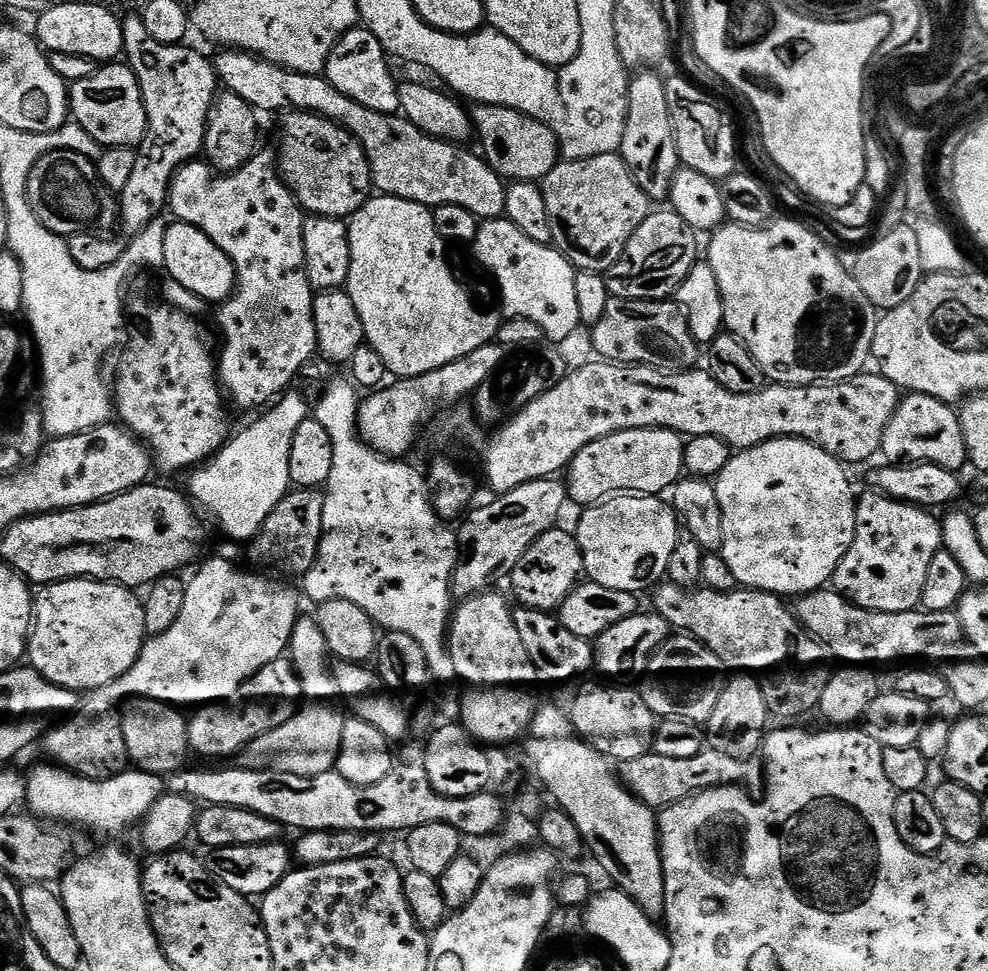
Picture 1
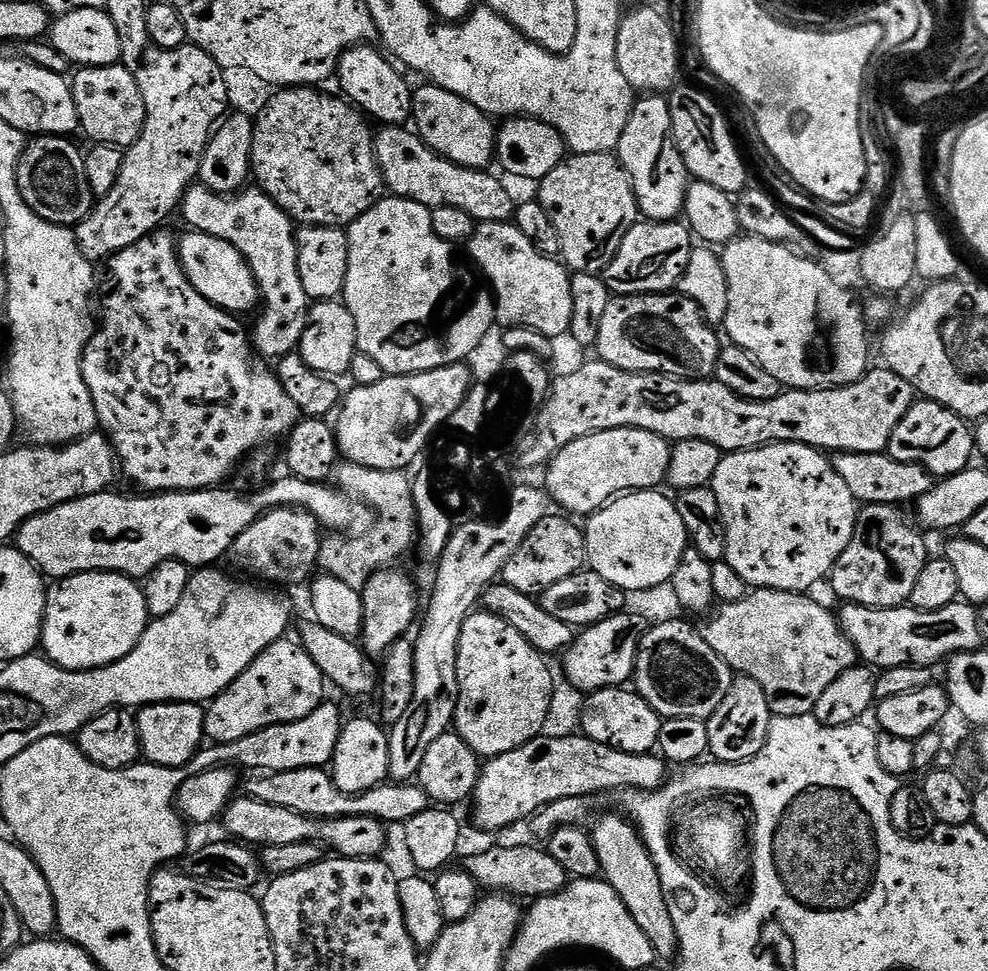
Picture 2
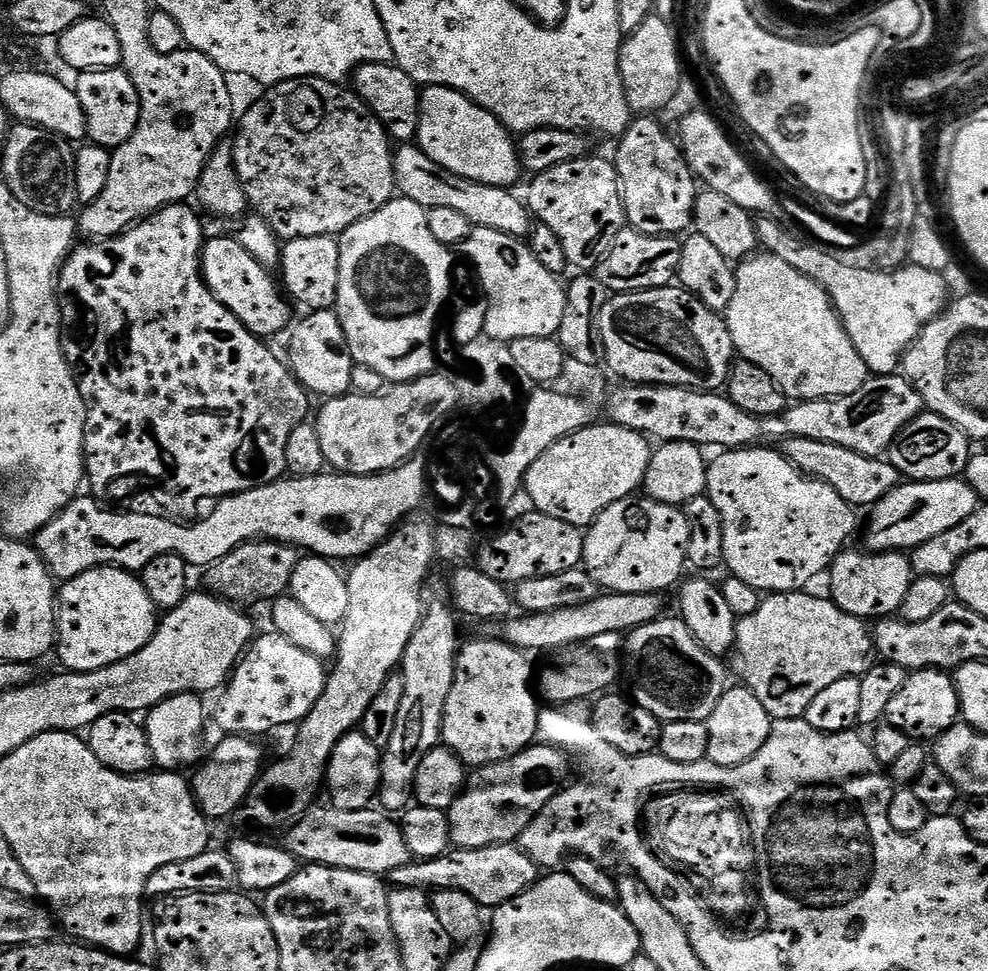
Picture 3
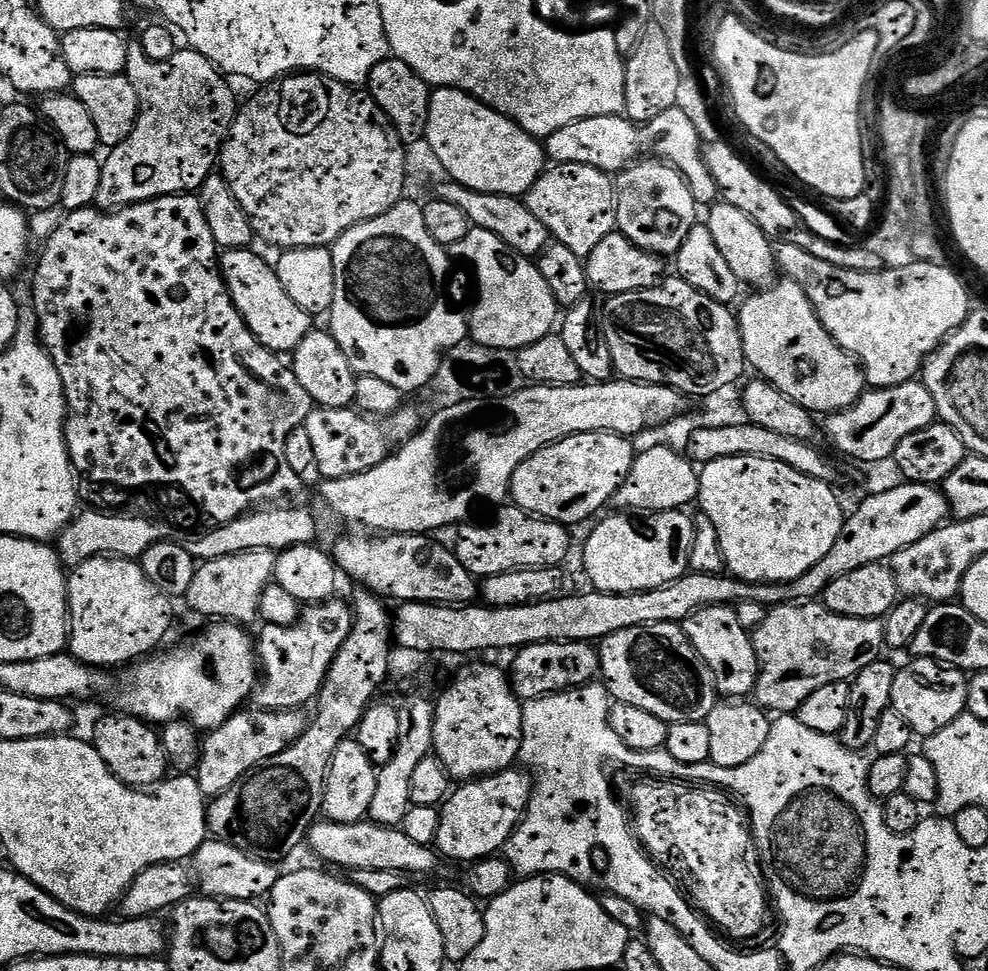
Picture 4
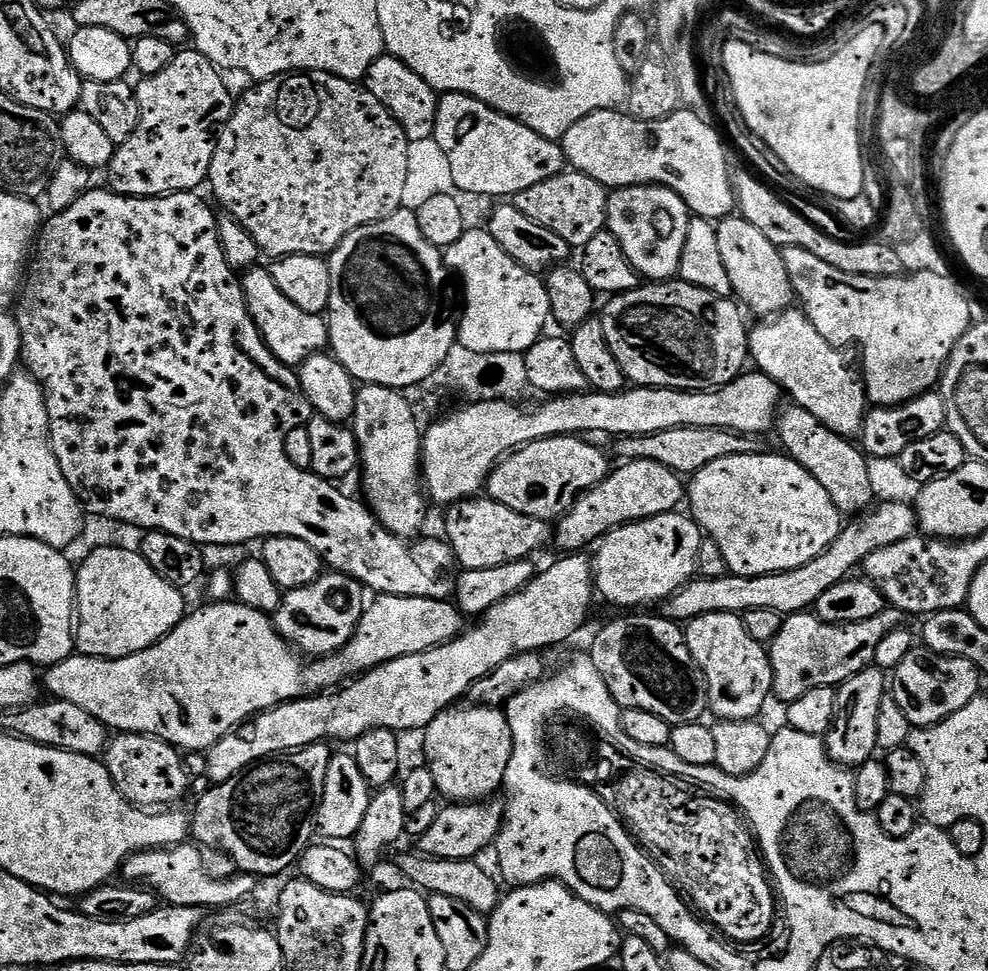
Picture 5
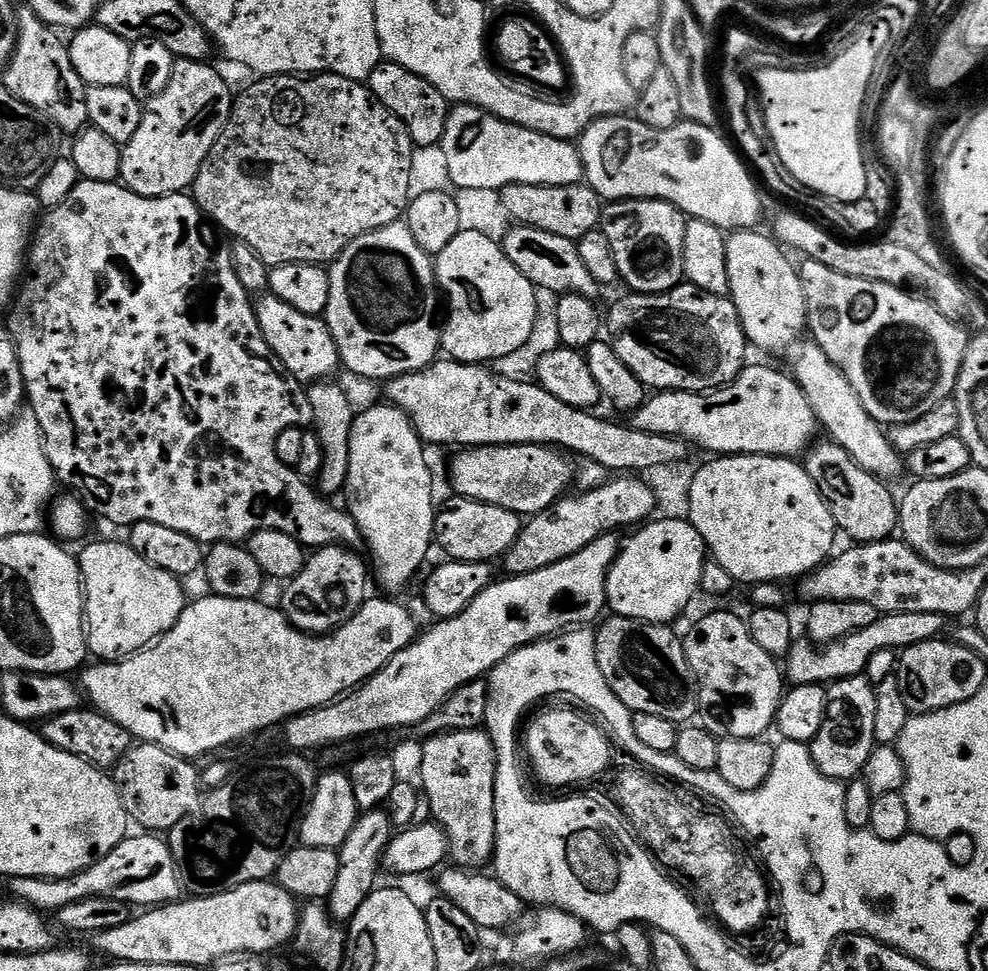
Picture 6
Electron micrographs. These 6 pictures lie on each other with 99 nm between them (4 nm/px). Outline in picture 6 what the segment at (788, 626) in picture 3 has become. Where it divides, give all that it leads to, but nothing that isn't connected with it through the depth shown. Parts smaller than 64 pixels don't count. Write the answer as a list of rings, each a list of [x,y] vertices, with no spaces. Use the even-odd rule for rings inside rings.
[[[890,612],[877,615],[866,630],[858,630],[846,638],[836,640],[833,644],[823,646],[807,639],[797,639],[786,657],[786,680],[789,685],[822,684],[831,685],[838,680],[845,680],[851,676],[861,675],[867,669],[870,658],[878,654],[878,650],[891,648],[903,650],[914,646],[918,642],[935,640],[946,624],[945,617],[934,614],[906,614],[905,612]]]

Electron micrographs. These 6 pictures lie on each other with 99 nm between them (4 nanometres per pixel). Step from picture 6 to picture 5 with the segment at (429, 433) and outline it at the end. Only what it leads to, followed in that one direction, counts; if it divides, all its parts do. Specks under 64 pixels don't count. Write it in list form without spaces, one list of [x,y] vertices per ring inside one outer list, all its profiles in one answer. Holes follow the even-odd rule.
[[[682,426],[662,430],[645,436],[621,436],[615,441],[616,452],[625,461],[649,460],[662,462],[670,470],[681,474],[691,474],[702,470],[702,466],[710,466],[710,462],[718,462],[718,458],[731,456],[751,456],[761,451],[760,436],[745,436],[742,432],[731,432],[725,428],[707,428],[706,426]]]

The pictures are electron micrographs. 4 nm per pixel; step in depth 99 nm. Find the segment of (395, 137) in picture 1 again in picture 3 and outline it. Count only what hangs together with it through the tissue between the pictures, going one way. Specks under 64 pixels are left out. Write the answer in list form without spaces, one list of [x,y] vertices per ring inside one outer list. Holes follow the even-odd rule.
[[[415,143],[400,144],[392,157],[397,193],[418,206],[429,209],[434,206],[447,206],[459,210],[465,218],[478,228],[498,230],[502,234],[527,237],[534,227],[534,217],[523,199],[515,196],[512,188],[499,188],[482,182],[462,178],[453,172],[445,172],[426,155]]]

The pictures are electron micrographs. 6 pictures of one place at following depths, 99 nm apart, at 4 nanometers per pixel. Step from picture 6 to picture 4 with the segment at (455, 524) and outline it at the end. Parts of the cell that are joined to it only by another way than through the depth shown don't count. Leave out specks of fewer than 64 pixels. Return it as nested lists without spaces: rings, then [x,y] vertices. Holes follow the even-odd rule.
[[[504,506],[497,512],[500,513],[493,524],[468,522],[459,529],[460,537],[454,543],[454,551],[458,562],[462,562],[472,576],[483,578],[523,568],[560,568],[563,565],[572,548],[572,536],[568,533],[571,531],[565,525],[533,516],[515,506]]]

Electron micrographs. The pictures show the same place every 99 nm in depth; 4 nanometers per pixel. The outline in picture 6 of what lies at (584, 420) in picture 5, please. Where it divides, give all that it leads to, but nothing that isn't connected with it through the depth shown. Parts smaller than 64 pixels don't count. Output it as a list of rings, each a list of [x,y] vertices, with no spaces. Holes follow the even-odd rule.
[[[756,364],[753,368],[752,365],[745,367],[744,371],[736,379],[731,380],[729,384],[724,385],[722,388],[712,389],[711,392],[656,392],[645,399],[642,407],[636,409],[630,420],[631,427],[642,430],[643,432],[649,432],[650,434],[679,436],[681,440],[687,442],[689,445],[695,446],[697,444],[698,447],[712,452],[708,454],[723,454],[725,456],[782,456],[785,458],[799,457],[799,452],[800,455],[807,453],[810,445],[817,439],[818,423],[814,410],[806,398],[806,394],[800,389],[800,385],[796,383],[795,379],[787,371],[784,372],[779,372],[776,368],[767,368],[764,364]]]

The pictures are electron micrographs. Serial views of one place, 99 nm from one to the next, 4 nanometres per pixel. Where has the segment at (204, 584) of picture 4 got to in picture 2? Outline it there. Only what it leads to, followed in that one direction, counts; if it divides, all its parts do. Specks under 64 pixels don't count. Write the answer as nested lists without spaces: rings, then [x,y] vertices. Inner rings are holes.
[[[275,508],[272,512],[258,517],[253,524],[246,526],[246,530],[242,530],[242,534],[238,534],[238,538],[234,538],[230,550],[226,553],[226,560],[238,571],[245,572],[248,575],[245,577],[268,586],[307,585],[320,559],[321,539],[320,524],[309,512],[300,508]]]

